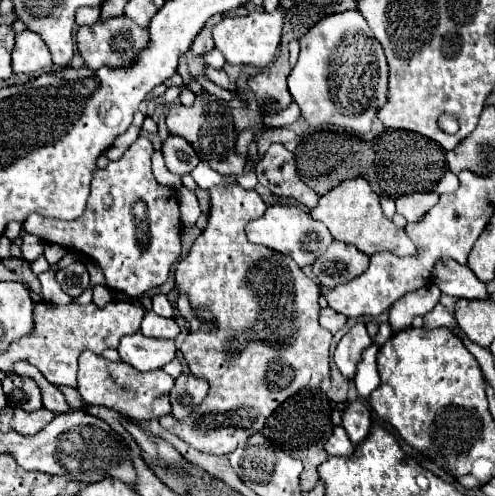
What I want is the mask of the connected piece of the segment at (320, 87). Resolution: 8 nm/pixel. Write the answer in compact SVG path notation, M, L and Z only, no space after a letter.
M346 10L326 16L300 38L300 56L288 76L288 90L294 102L300 106L302 118L310 128L332 124L352 134L370 132L378 110L382 108L382 104L386 104L388 62L382 44L374 38L366 18L358 10Z

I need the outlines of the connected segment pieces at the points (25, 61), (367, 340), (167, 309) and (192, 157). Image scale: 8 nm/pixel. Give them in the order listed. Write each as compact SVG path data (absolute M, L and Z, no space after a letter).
M34 32L16 34L12 50L12 68L18 74L36 74L52 68L52 54L44 40Z
M364 324L350 328L334 350L334 362L340 368L342 376L352 380L356 376L356 366L362 360L362 352L372 344L372 338L366 332Z
M156 294L152 298L152 310L158 314L158 316L164 316L164 318L174 318L178 316L178 310L172 308L172 304L168 302L168 298L164 294Z
M168 136L168 140L162 144L162 152L168 170L178 176L190 174L200 162L196 152L190 148L190 144L180 136Z

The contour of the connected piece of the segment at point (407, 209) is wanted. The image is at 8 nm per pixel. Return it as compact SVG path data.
M416 192L396 198L396 212L402 214L408 222L416 222L424 216L426 210L430 210L438 202L438 194L434 192Z

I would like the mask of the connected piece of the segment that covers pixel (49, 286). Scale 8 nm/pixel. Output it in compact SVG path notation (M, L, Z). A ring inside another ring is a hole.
M56 265L50 266L44 274L40 274L40 282L42 282L42 298L46 302L50 302L52 306L68 306L74 302L74 298L70 298L66 292L62 292L62 289L58 282L56 282L56 274L58 272Z

